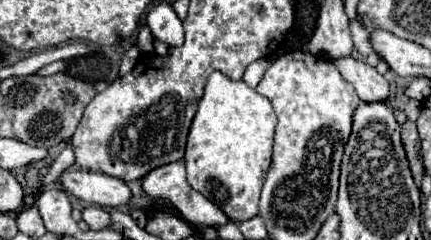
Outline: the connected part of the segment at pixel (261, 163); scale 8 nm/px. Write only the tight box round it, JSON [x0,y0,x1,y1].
[187,71,275,223]

